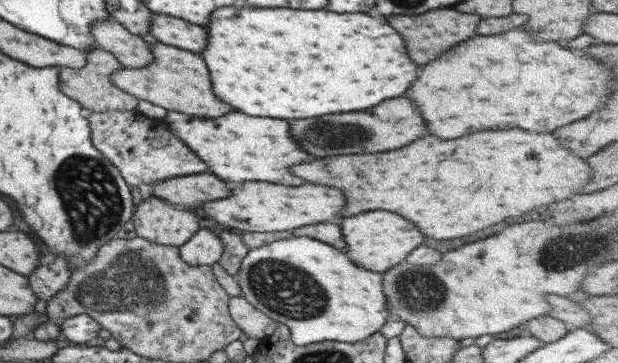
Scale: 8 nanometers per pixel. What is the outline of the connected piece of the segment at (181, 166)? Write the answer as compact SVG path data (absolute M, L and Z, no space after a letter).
M134 109L86 112L85 116L94 149L114 165L129 187L139 183L152 186L166 178L206 171L200 157L196 157L178 137L172 137L172 133L168 133L164 125L158 125L154 118L143 116Z

